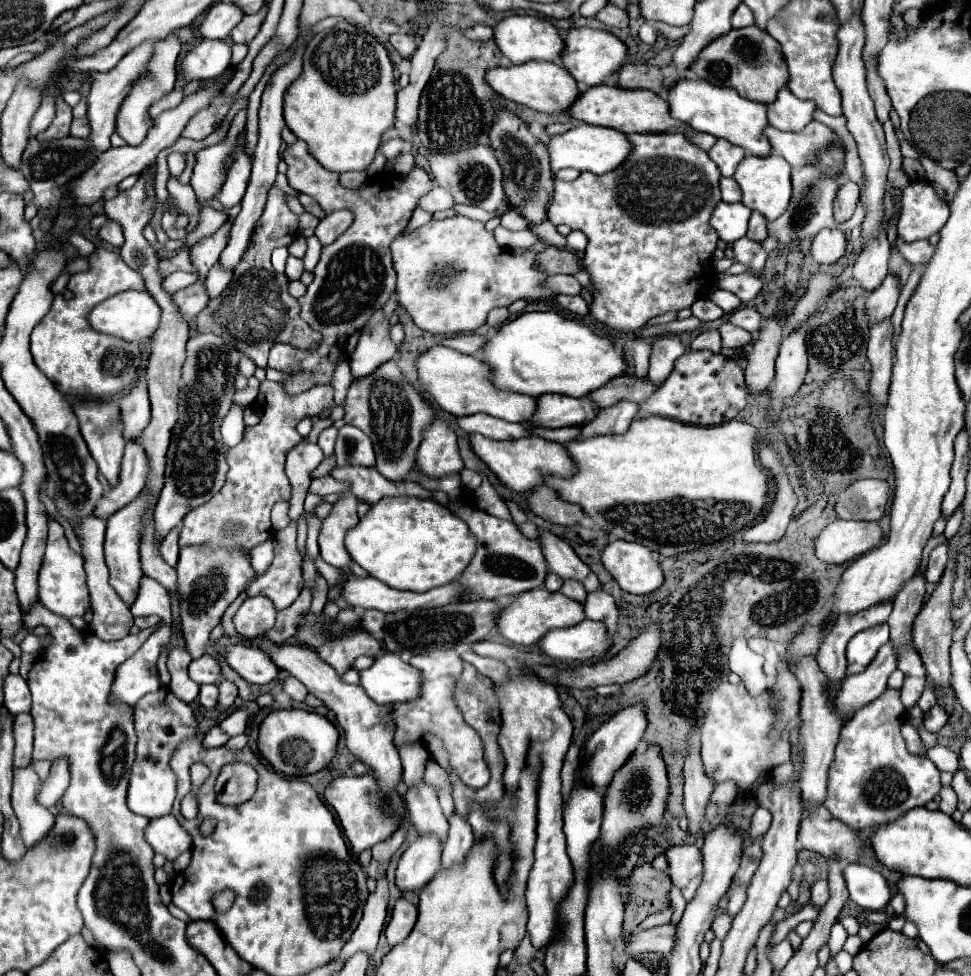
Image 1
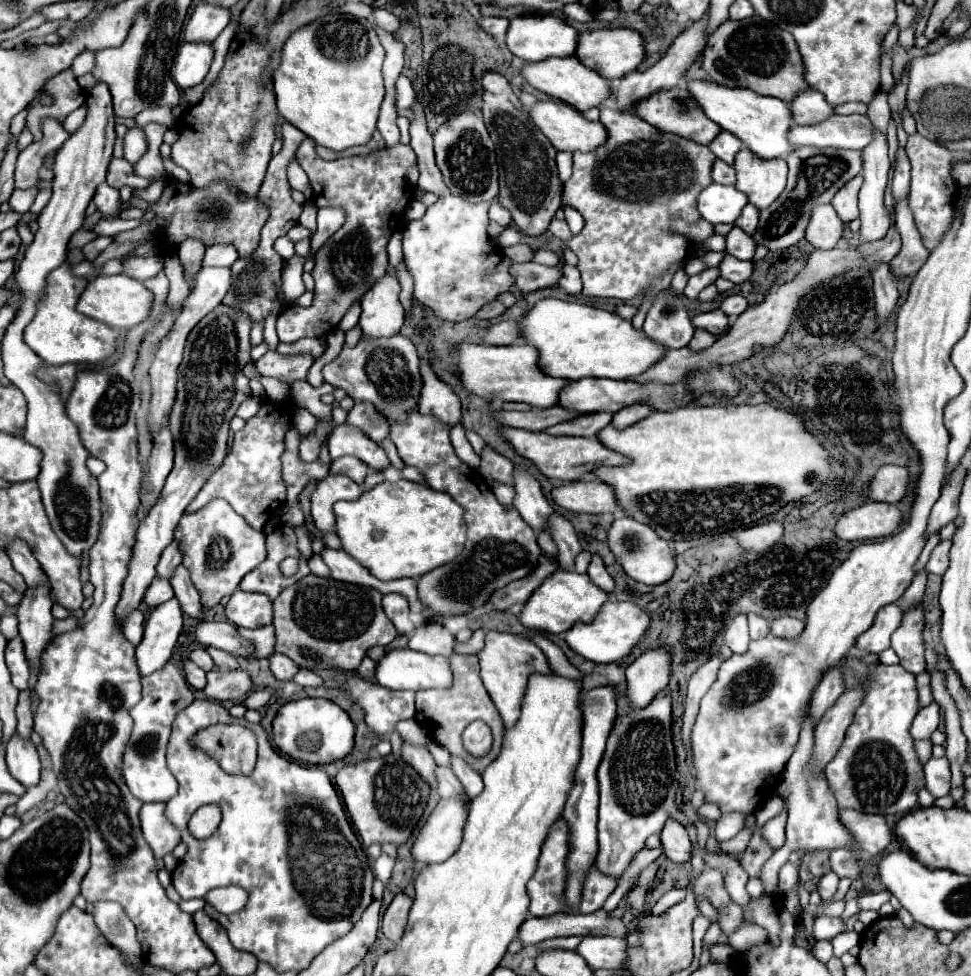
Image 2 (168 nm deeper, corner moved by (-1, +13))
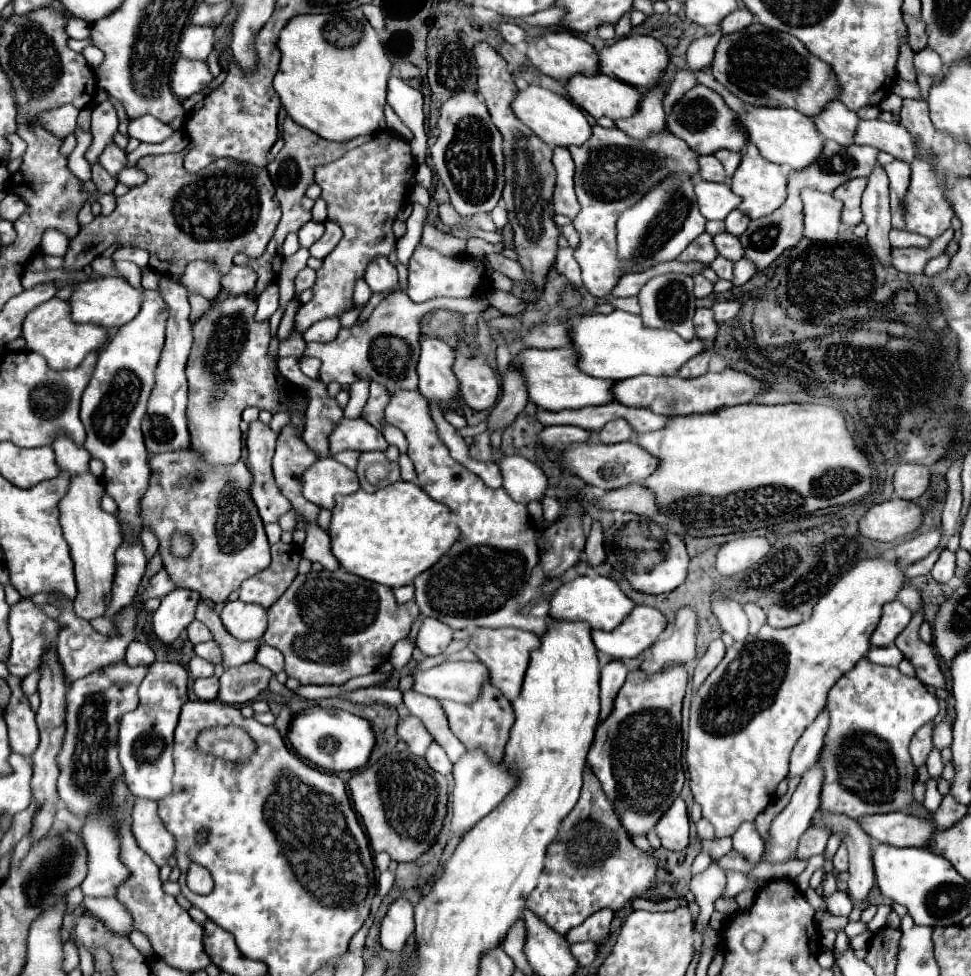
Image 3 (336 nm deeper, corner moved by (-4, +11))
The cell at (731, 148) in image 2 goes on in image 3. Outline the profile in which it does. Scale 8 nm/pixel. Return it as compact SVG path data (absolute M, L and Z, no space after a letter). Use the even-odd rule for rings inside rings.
M727 149L717 151L717 153L715 153L715 157L723 163L723 167L727 169L727 175L729 175L729 177L735 173L735 169L737 169L737 165L739 165L739 161L741 161L741 153L727 151Z

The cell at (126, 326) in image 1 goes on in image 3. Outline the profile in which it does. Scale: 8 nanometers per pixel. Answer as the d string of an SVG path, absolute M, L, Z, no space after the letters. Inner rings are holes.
M101 277L101 279L77 283L69 299L69 305L71 305L71 319L75 323L95 323L113 329L113 327L123 327L139 313L141 291L129 285L129 281L123 277Z

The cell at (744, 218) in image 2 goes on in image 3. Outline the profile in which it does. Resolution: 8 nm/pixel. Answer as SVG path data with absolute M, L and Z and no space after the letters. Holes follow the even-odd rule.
M735 209L733 213L729 213L729 217L725 219L725 225L727 225L727 233L733 233L733 235L741 235L747 225L749 225L749 217L745 213L741 213L739 209Z

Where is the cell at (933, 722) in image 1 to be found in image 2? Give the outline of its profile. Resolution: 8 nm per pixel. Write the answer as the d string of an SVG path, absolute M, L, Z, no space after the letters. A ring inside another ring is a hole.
M932 703L928 707L922 707L910 727L912 739L930 739L930 735L936 731L938 723L940 723L940 705Z

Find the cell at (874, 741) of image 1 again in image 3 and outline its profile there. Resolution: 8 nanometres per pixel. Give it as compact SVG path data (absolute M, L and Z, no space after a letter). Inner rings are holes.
M861 659L855 669L847 671L833 685L827 709L831 715L829 731L823 745L825 781L821 791L821 807L833 813L845 813L853 819L873 813L907 811L913 803L913 785L917 781L917 769L909 755L909 741L915 731L939 713L937 697L917 679L903 675L897 667L875 665Z

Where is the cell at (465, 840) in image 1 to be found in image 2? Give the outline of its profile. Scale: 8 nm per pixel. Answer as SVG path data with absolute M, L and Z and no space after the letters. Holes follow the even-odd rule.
M436 767L436 781L438 781L438 793L440 797L454 797L464 791L462 783L456 779L454 771L450 767Z

